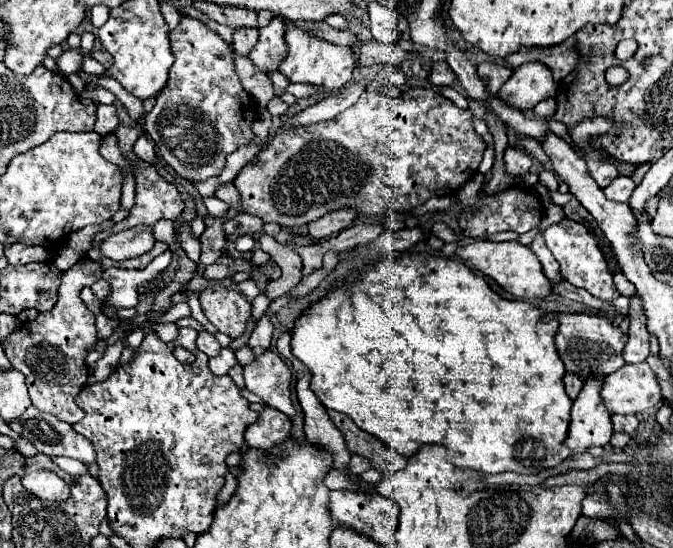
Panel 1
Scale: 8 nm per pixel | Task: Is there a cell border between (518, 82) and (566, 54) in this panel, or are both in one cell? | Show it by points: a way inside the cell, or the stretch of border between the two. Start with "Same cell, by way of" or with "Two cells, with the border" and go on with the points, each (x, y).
Two cells, with the border (513, 69), (524, 65), (526, 62), (541, 62), (550, 69), (553, 79), (557, 83)

